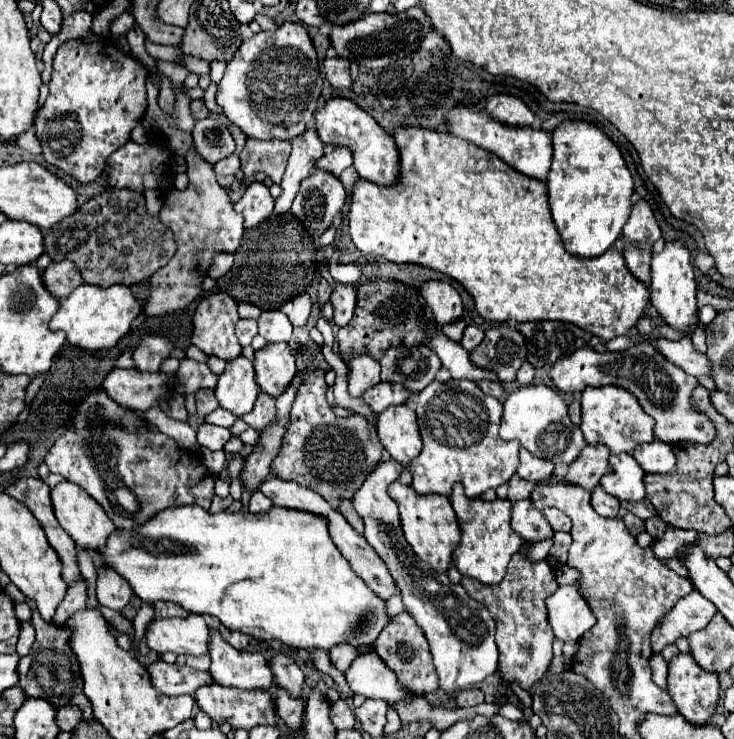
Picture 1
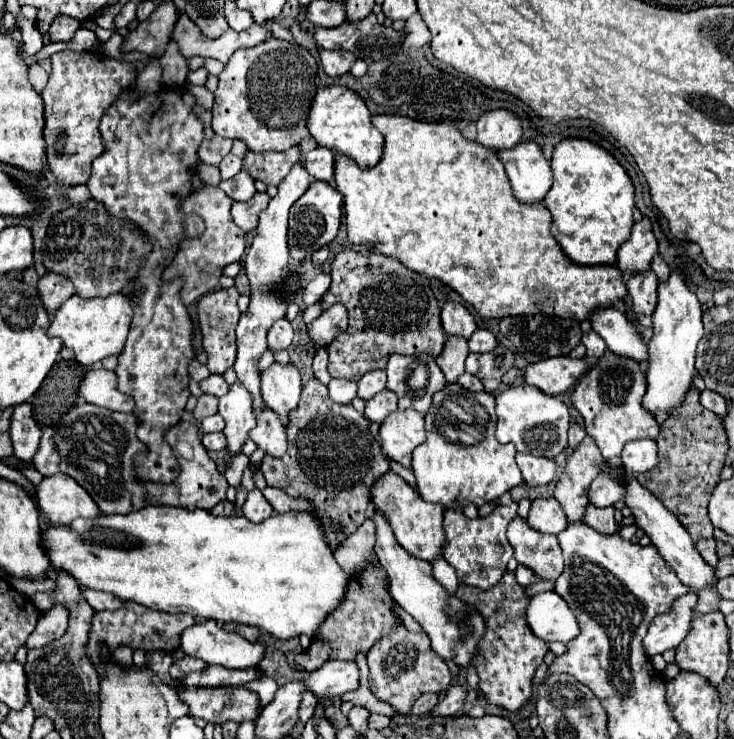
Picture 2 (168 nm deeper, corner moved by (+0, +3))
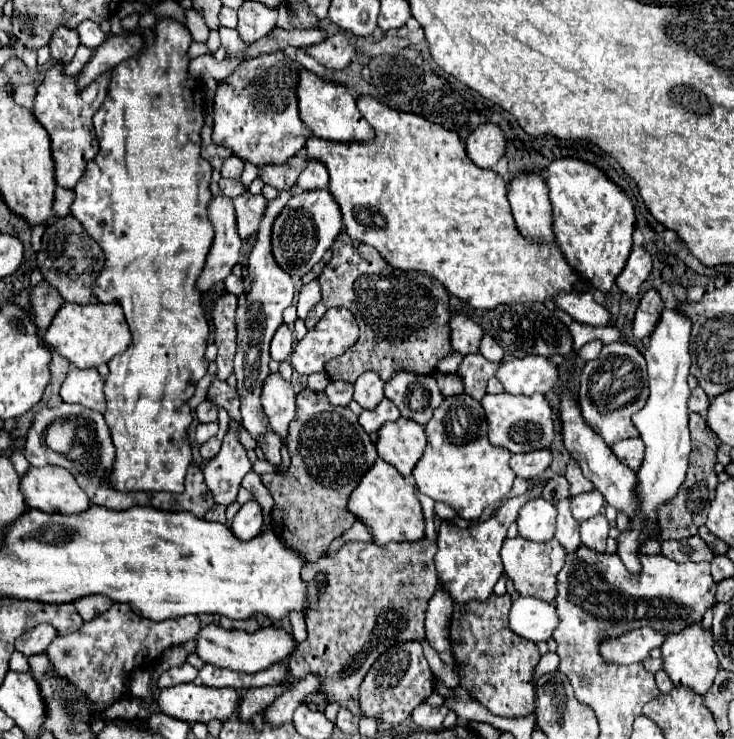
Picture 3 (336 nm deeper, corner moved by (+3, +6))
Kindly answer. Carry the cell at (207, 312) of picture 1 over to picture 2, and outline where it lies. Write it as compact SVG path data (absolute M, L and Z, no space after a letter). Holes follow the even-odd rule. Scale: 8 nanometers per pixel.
M235 287L213 291L213 293L207 293L205 297L199 299L199 305L197 305L199 327L201 327L201 333L203 333L203 347L209 355L207 367L209 367L211 373L223 375L235 363L235 353L237 353L235 325L237 325L239 315L241 315L239 309L237 309L237 299L239 299L239 293L237 293Z

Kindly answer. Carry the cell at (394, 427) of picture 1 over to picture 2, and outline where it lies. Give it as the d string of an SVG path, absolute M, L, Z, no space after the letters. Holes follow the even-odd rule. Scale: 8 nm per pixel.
M395 411L381 423L381 449L383 453L411 469L411 453L417 445L425 443L423 415L417 411Z

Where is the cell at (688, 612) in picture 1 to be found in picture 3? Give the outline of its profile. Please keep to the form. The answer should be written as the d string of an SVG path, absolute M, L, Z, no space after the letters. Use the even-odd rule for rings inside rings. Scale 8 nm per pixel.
M650 626L636 628L622 638L606 640L602 646L602 656L606 660L614 660L618 664L634 664L648 658L650 650L660 648L664 644L666 636L658 630L652 630Z

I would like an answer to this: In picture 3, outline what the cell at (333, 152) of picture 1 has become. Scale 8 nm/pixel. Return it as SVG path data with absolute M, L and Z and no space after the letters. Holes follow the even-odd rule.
M306 160L306 168L300 172L296 186L300 190L320 190L328 188L328 170L320 160Z

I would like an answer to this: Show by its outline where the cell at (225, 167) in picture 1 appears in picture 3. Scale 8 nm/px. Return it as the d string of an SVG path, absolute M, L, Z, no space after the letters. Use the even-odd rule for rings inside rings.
M230 156L230 158L226 158L224 160L224 164L222 164L222 176L224 178L240 178L240 174L242 174L242 170L244 170L244 164L242 164L242 160L238 158L238 156Z

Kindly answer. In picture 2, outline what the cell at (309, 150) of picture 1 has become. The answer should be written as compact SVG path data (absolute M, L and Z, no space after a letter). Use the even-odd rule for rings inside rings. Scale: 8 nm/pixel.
M295 163L293 171L277 187L279 193L271 199L269 207L259 215L259 225L255 229L257 235L245 257L245 273L251 283L251 303L249 303L249 309L245 313L241 313L241 319L237 323L237 361L235 361L233 369L237 371L239 381L245 385L245 389L253 397L255 415L261 415L261 411L265 407L261 393L259 393L259 373L261 371L257 369L257 361L267 351L267 333L269 333L271 325L277 319L285 317L287 301L281 295L285 281L287 281L287 277L297 273L297 265L291 261L291 255L287 249L287 215L289 215L291 205L309 189L309 185L311 185L311 177L303 169L303 163Z

